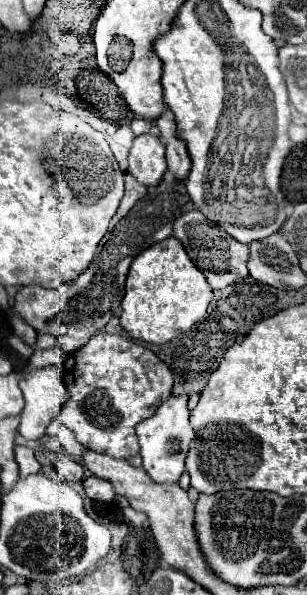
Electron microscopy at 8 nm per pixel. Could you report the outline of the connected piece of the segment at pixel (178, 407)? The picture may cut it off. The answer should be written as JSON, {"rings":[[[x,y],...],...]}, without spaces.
{"rings":[[[170,395],[152,417],[140,421],[136,425],[136,435],[140,439],[140,455],[142,455],[142,467],[156,483],[178,483],[180,475],[186,469],[186,455],[188,445],[192,441],[192,427],[188,423],[190,409],[188,409],[188,395]]]}

